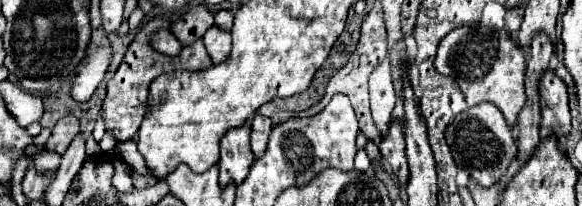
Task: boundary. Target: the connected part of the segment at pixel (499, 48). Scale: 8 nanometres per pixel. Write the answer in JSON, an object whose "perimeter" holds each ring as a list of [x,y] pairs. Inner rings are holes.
{"perimeter":[[[463,25],[453,29],[451,33],[447,33],[447,37],[441,39],[439,47],[437,47],[437,55],[435,55],[435,69],[441,71],[441,75],[453,77],[457,81],[457,85],[461,87],[467,105],[479,105],[483,101],[489,101],[493,105],[497,105],[505,117],[505,121],[509,125],[515,125],[519,111],[525,105],[525,87],[523,87],[523,79],[525,79],[525,53],[521,51],[521,47],[511,39],[511,35],[503,29],[489,29],[483,25]]]}

